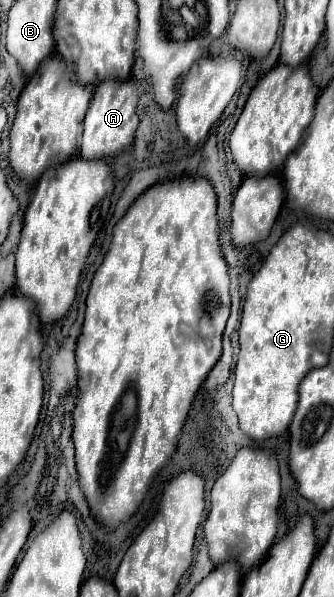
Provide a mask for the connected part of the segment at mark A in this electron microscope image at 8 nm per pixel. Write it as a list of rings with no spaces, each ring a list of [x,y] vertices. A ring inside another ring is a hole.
[[[106,80],[102,82],[92,98],[92,104],[84,118],[84,136],[80,146],[80,156],[86,160],[96,158],[110,158],[132,144],[134,132],[138,128],[138,86],[134,82],[114,82]]]

